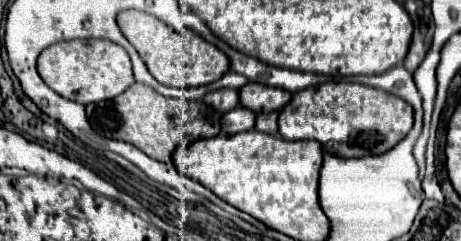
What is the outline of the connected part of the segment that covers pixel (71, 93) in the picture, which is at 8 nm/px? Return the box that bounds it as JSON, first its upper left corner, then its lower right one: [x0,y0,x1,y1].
[38,39,134,105]

